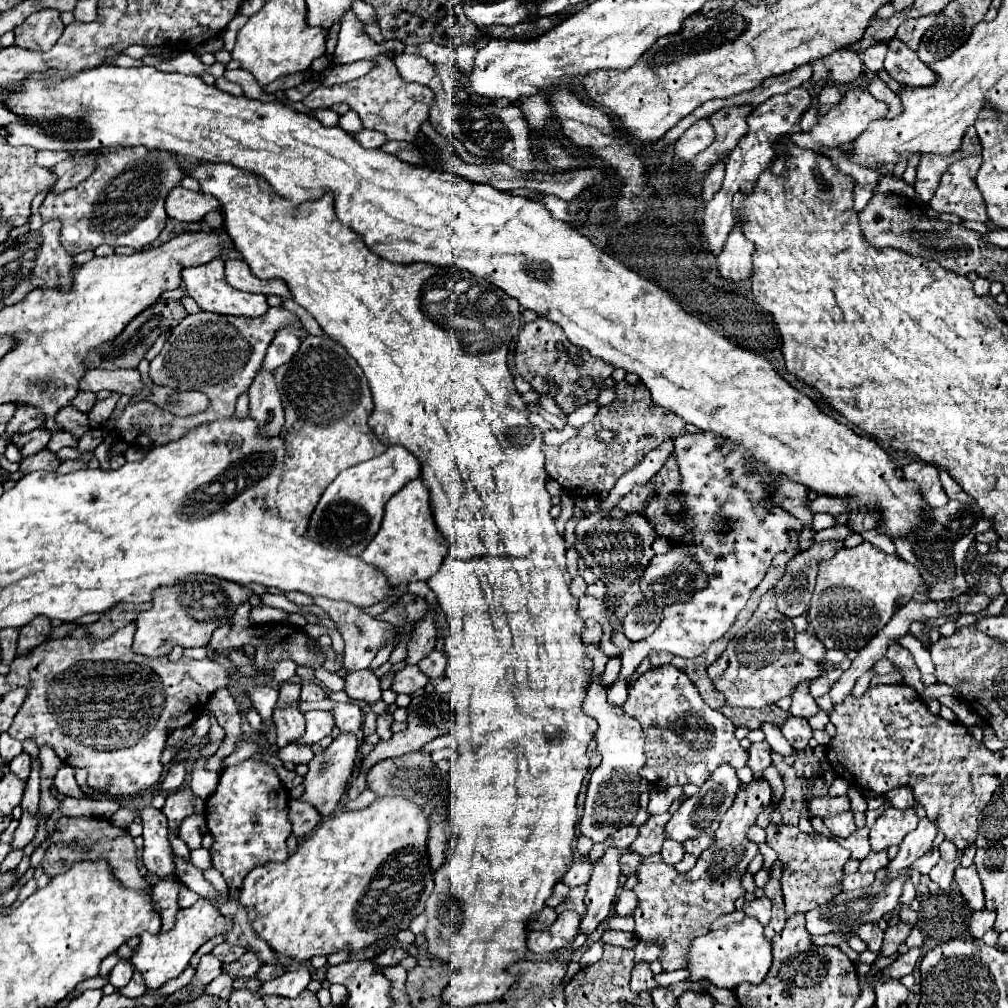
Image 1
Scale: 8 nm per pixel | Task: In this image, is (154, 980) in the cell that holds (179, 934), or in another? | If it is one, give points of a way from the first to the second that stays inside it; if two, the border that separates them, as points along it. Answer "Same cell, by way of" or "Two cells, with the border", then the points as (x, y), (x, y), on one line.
Same cell, by way of (165, 968)

